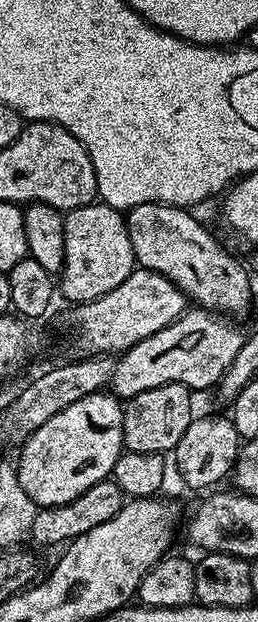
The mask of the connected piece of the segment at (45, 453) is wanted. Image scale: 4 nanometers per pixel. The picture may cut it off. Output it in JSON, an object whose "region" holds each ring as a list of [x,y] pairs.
{"region":[[[105,390],[80,397],[56,417],[48,417],[40,429],[21,444],[22,456],[16,459],[16,487],[35,504],[35,508],[65,505],[80,493],[92,489],[101,479],[113,476],[122,445],[122,408],[117,395]]]}

